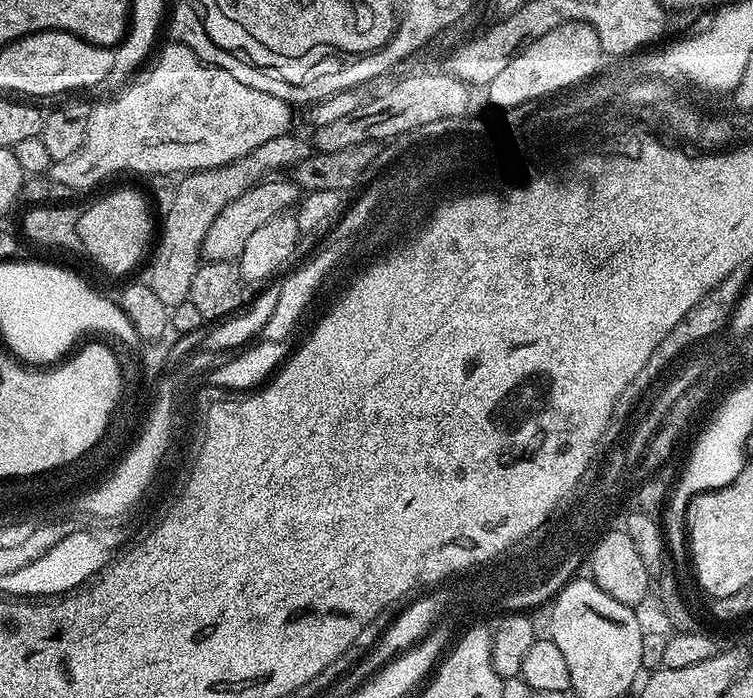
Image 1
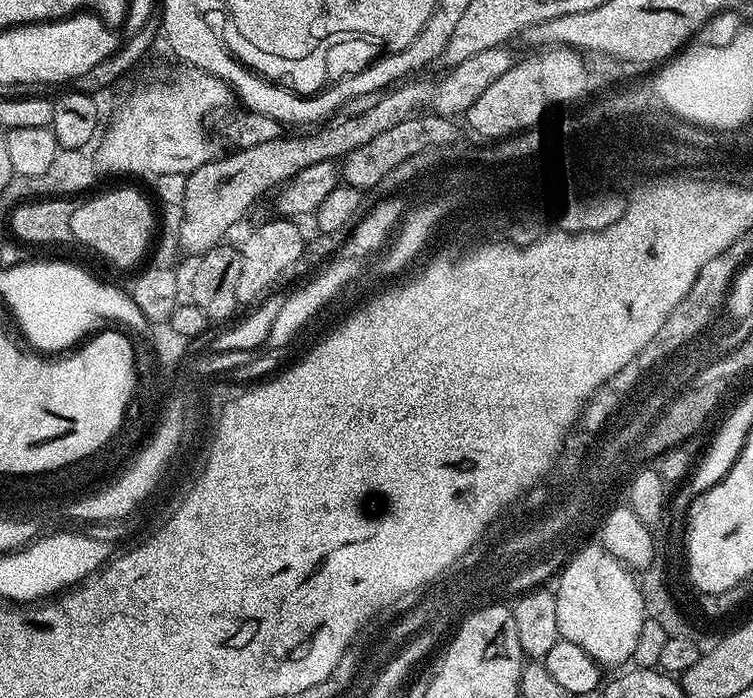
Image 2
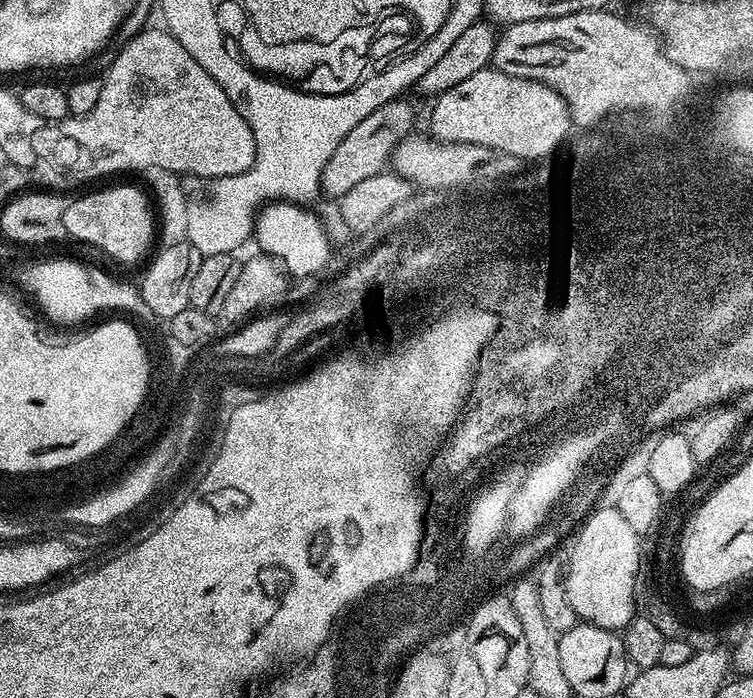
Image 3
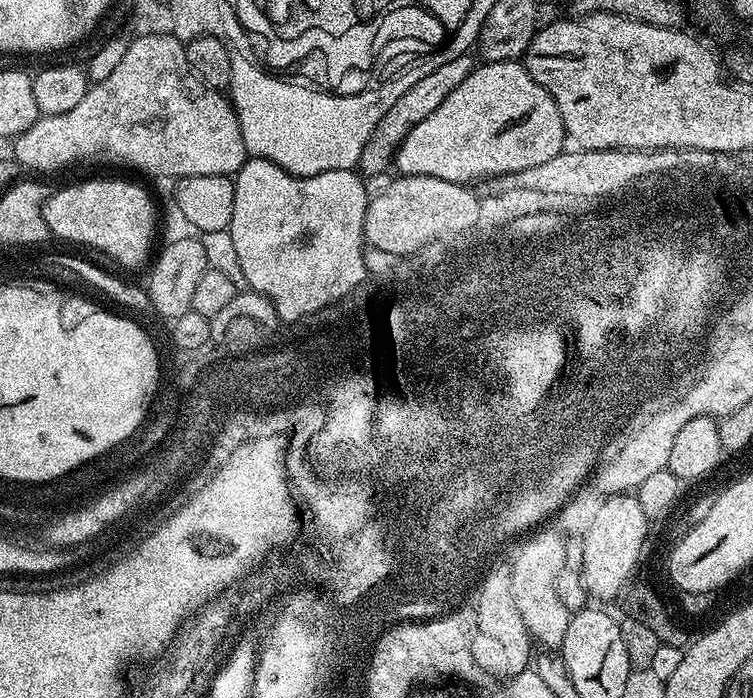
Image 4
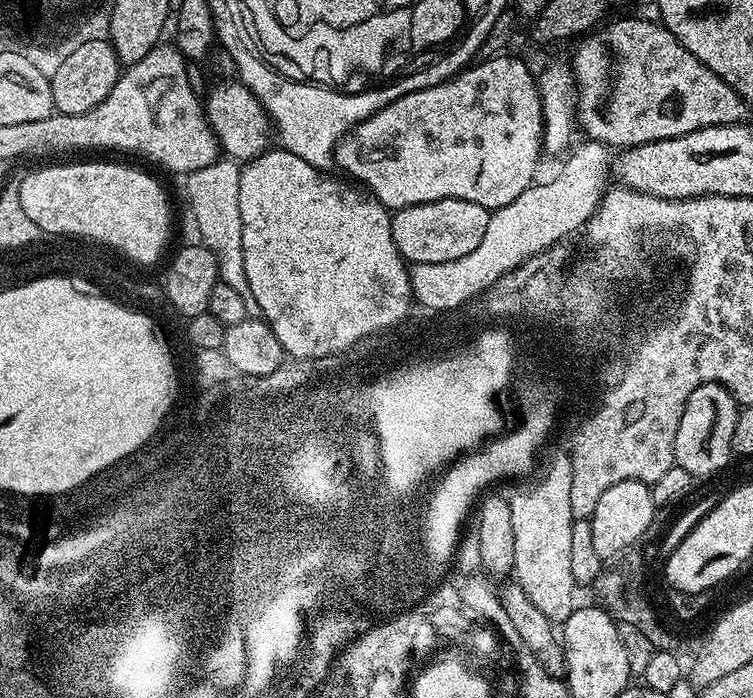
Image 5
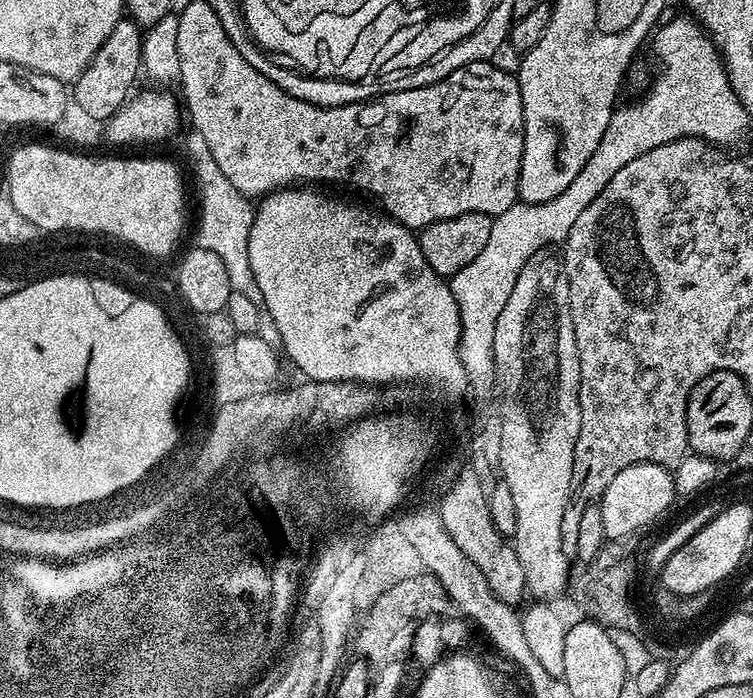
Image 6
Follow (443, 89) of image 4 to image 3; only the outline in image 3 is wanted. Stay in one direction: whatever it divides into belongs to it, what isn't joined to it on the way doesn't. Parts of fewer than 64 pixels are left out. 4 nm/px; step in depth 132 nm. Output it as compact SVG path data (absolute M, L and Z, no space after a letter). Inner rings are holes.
M408 98L391 100L385 104L380 104L374 114L369 114L367 118L362 118L350 134L334 150L330 156L330 162L322 170L320 179L321 193L326 197L333 196L339 198L346 194L346 190L358 186L365 178L374 178L374 174L385 171L389 167L394 150L413 131L412 123L416 120L416 112L412 109L412 104Z

